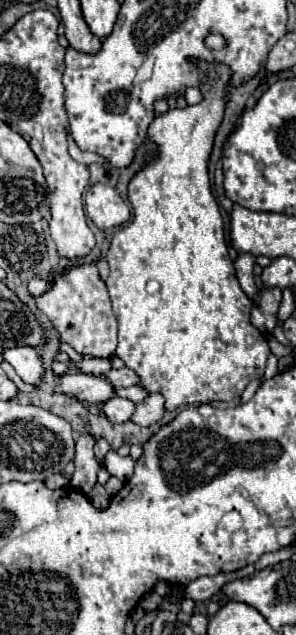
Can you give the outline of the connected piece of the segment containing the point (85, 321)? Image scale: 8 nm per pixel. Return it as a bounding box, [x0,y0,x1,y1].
[35,263,117,359]

